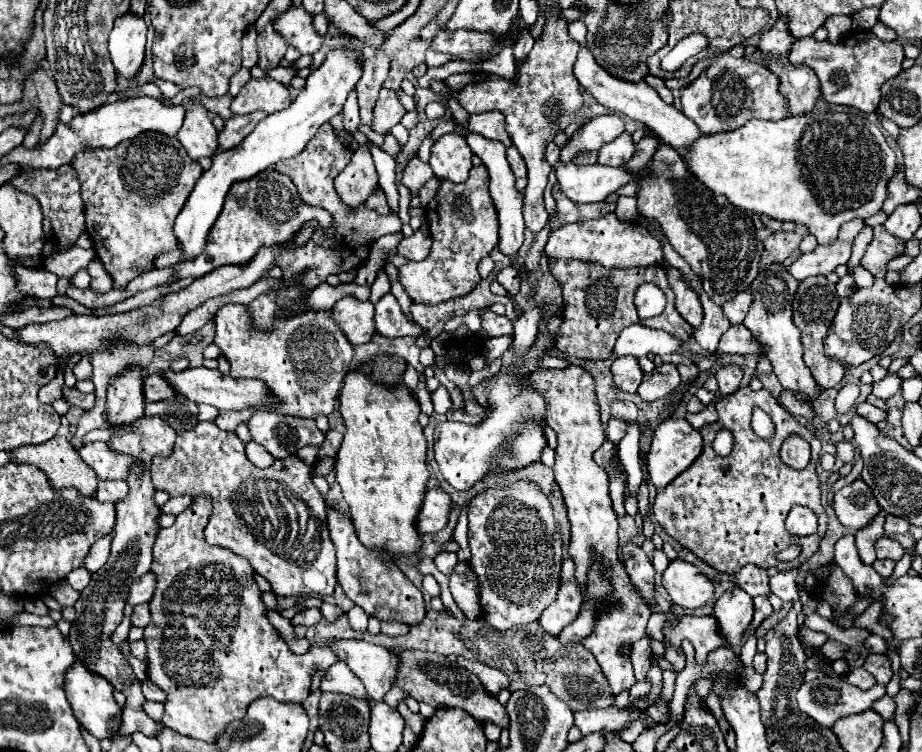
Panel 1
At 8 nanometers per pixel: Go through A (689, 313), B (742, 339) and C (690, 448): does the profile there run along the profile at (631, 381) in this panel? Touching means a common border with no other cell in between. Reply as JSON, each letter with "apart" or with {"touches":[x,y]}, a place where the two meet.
{"A":"apart","B":"apart","C":"apart"}

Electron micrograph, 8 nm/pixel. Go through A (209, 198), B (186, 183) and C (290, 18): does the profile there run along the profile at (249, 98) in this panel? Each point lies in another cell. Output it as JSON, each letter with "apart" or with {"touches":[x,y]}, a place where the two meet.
{"A":{"touches":[280,110]},"B":"apart","C":"apart"}

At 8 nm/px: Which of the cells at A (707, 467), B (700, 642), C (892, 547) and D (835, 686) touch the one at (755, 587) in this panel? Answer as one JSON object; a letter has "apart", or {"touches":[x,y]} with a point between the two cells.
{"A":{"touches":[752,564]},"B":"apart","C":"apart","D":"apart"}

